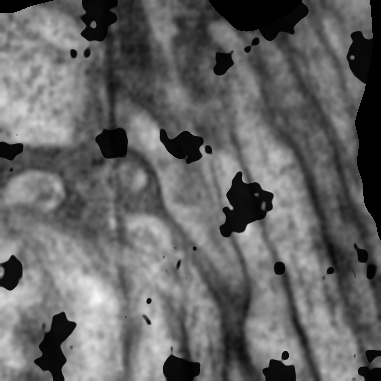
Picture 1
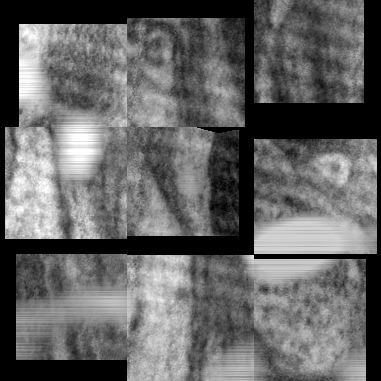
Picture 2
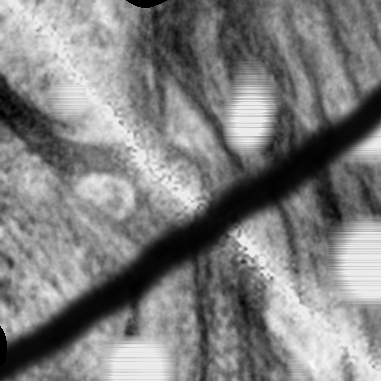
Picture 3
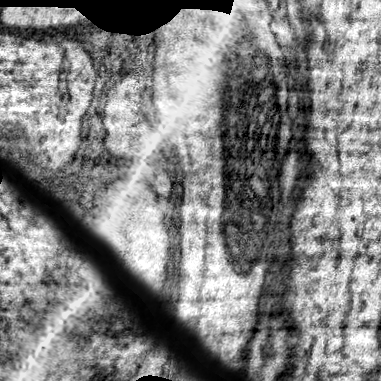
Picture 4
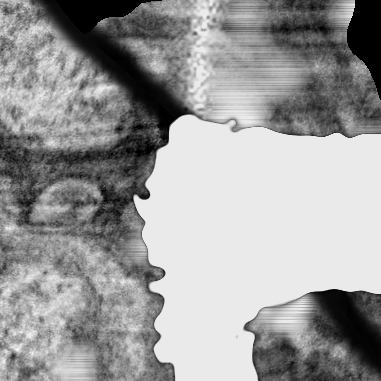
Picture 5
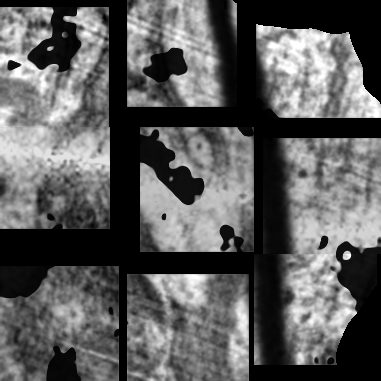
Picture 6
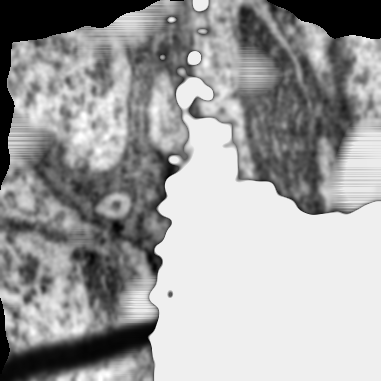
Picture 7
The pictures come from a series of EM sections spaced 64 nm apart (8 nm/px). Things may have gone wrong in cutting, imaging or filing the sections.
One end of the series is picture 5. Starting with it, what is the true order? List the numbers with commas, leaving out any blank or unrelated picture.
5, 1, 3, 2, 7, 4, 6

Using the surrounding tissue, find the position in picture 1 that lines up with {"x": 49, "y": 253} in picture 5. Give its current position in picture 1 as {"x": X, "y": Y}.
{"x": 12, "y": 243}

